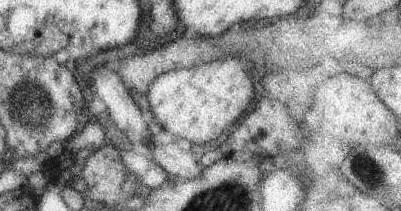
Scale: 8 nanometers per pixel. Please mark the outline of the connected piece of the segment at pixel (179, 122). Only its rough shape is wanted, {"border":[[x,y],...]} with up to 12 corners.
{"border":[[224,58],[158,75],[154,122],[216,139],[254,96],[249,63]]}

